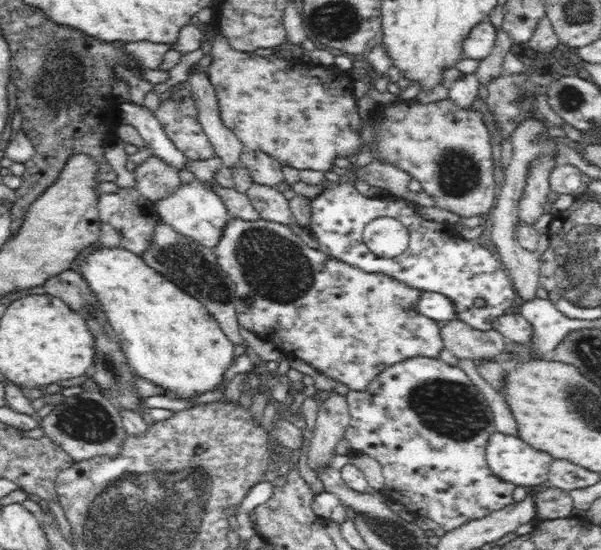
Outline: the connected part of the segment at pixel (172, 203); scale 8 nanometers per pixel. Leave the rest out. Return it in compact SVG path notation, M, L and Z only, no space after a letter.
M196 179L187 184L181 184L166 199L154 201L153 207L161 221L164 221L180 234L188 236L190 239L194 239L194 241L209 248L218 245L228 221L232 219L223 199L216 195L216 192L204 187L203 183Z

